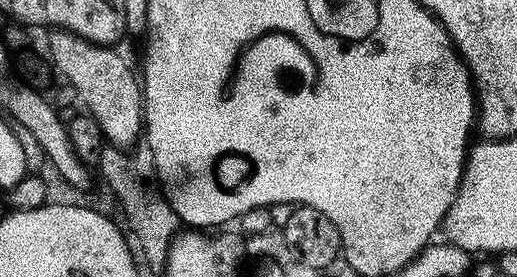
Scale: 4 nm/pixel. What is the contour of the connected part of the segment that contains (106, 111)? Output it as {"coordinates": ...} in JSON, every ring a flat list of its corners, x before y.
{"coordinates":[[56,31,52,37,51,64,72,84,74,92,80,96,79,104,96,120,109,146,131,150,136,140,141,140,144,128,144,90,141,78,128,66,128,61,115,48,95,45,72,33]]}

